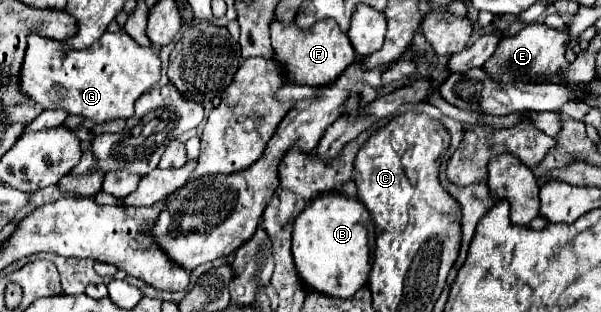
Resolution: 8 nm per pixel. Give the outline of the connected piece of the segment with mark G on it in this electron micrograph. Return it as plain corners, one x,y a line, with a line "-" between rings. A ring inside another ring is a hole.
119,30
115,34
105,32
97,44
85,50
71,50
63,42
43,38
39,34
29,34
27,38
27,52
21,64
21,76
19,76
19,90
21,94
27,94
35,104
39,104
43,110
55,110
61,108
69,116
81,116
87,120
93,120
95,124
111,122
111,120
127,120
135,112
135,102
141,94
151,90
161,78
161,60
153,48
141,48
137,42
131,40
131,36
125,30

